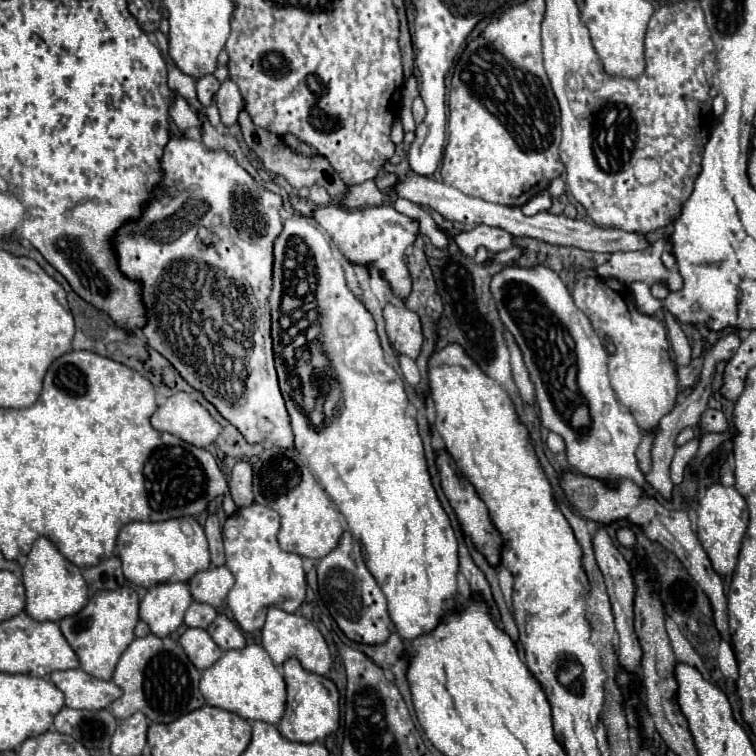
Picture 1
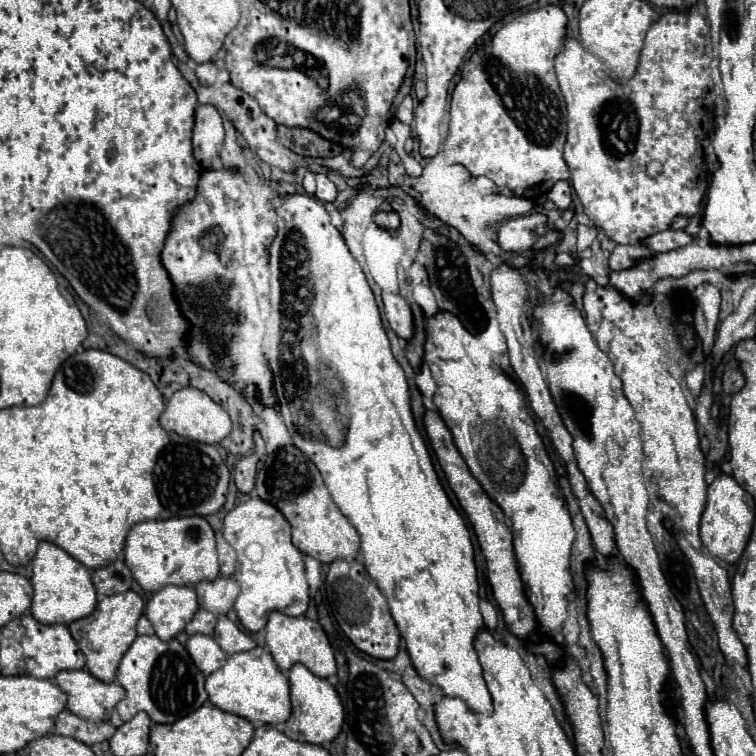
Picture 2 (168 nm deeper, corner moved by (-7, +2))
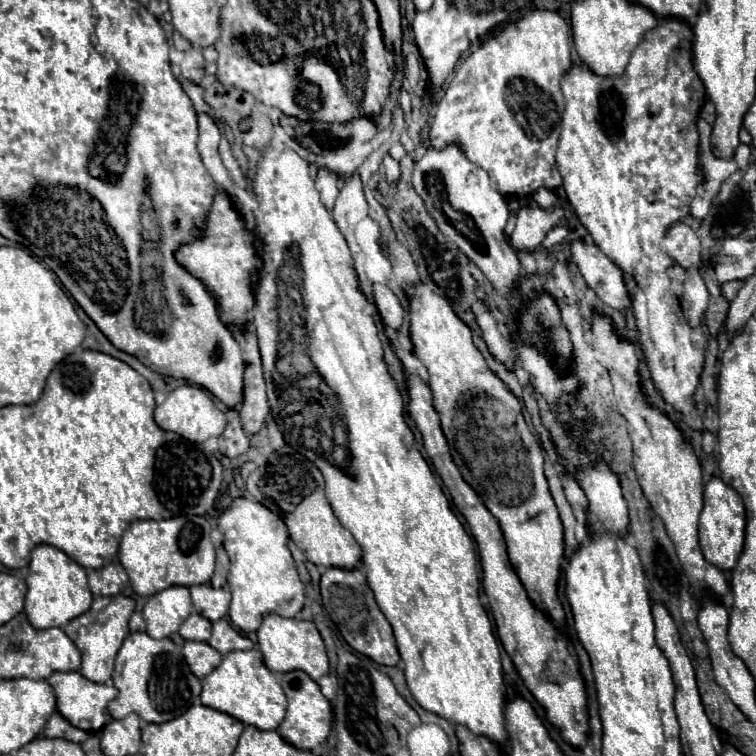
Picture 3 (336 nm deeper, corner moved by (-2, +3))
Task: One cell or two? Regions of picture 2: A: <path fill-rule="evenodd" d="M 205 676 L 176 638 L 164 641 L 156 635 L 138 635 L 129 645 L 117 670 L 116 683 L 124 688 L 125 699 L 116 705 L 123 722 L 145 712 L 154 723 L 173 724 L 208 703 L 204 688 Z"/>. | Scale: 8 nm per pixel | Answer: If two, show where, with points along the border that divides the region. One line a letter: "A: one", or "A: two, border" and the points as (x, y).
A: one

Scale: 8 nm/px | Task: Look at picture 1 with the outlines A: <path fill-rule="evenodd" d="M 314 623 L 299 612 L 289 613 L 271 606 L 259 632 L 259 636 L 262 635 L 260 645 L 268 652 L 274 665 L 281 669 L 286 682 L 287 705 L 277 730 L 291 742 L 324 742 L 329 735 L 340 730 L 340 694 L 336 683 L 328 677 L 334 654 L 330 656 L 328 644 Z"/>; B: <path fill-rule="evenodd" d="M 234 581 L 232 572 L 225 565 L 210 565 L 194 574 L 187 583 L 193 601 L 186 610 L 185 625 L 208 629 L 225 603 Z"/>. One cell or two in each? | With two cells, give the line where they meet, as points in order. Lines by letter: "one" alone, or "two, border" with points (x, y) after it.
A: two, border (279, 667), (288, 658), (294, 657), (307, 671), (327, 675)
B: two, border (193, 600), (208, 602), (217, 610)

